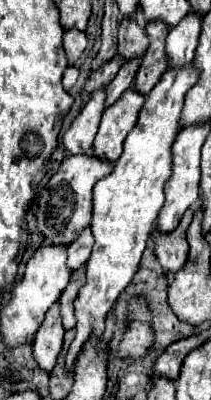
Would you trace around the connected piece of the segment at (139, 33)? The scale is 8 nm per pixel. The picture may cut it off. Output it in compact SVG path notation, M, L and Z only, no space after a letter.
M135 18L131 22L119 22L117 54L127 62L133 58L141 58L145 50L147 50L145 28L141 28Z

